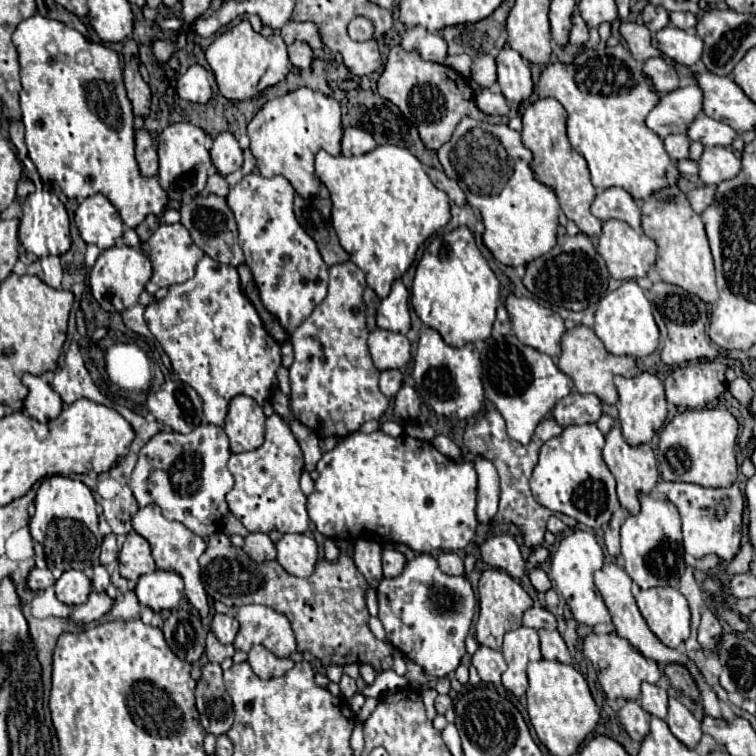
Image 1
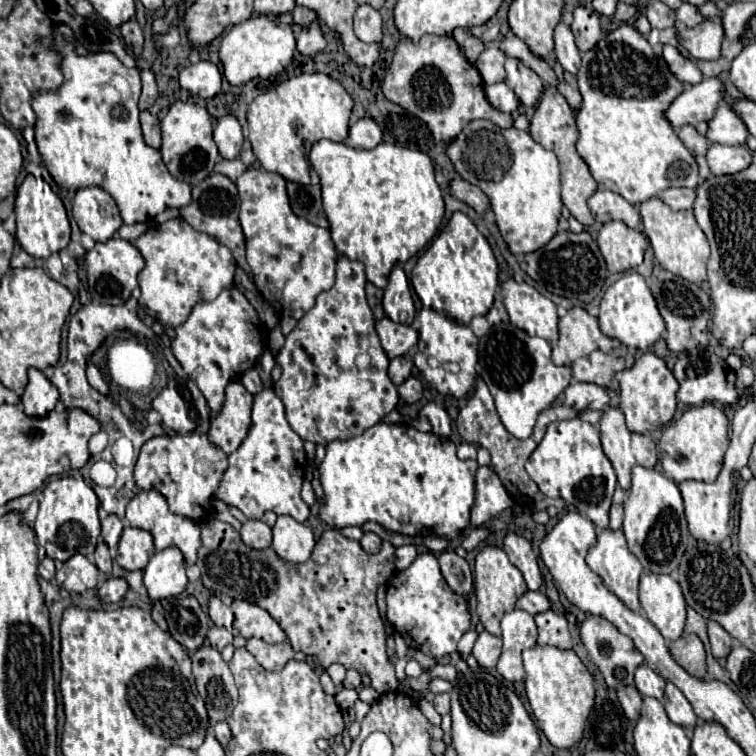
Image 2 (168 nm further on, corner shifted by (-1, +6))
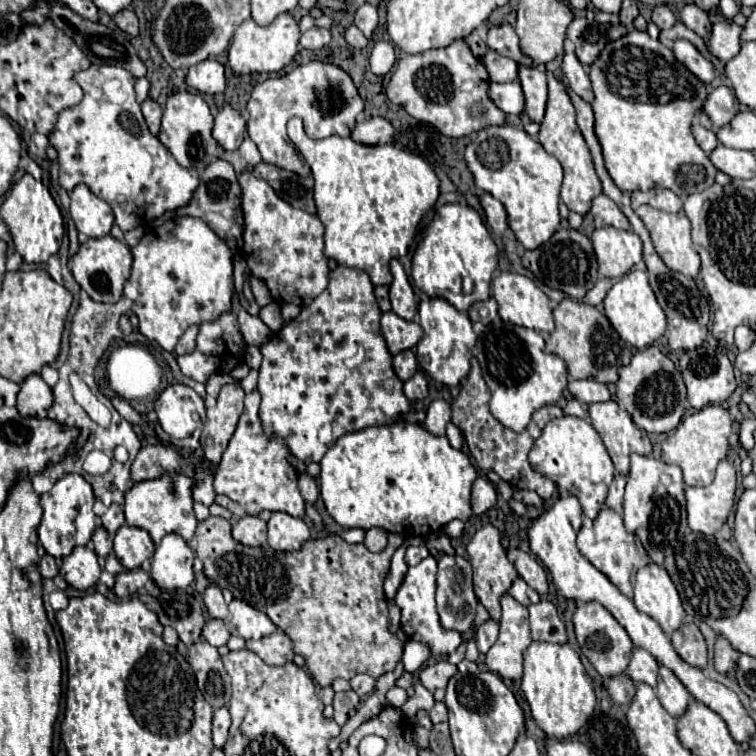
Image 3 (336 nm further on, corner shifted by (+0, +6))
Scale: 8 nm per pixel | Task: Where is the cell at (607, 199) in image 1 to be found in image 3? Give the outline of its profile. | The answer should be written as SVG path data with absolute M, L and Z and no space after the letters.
M605 193L597 195L593 199L593 207L591 213L595 219L599 219L603 225L613 225L617 229L631 229L629 219L623 215L623 211L615 205L615 201L611 201Z

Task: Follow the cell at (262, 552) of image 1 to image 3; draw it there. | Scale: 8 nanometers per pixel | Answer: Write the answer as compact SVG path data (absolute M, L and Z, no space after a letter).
M245 515L233 523L233 537L241 545L261 547L267 543L267 523L259 517Z

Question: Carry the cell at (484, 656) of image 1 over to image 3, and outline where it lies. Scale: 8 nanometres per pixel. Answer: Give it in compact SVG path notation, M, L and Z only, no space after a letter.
M493 619L485 621L485 623L477 629L477 633L475 633L475 643L477 643L477 649L479 649L481 655L485 655L485 653L495 645L497 635L499 635L499 625L497 625Z

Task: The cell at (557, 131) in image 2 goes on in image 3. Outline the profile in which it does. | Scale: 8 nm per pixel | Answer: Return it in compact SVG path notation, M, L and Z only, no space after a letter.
M549 75L549 99L547 99L547 109L545 117L541 121L541 131L539 131L539 143L547 153L559 159L565 177L563 177L563 187L561 187L561 199L569 207L569 211L575 211L579 215L585 215L591 209L591 199L601 193L601 181L595 173L591 153L587 149L587 143L583 141L583 135L579 133L579 127L575 125L575 109L571 105L571 99L563 85Z

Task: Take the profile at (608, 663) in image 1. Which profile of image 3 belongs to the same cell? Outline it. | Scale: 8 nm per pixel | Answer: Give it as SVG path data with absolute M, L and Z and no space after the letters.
M595 601L579 603L573 615L573 623L575 623L575 635L577 635L583 655L599 671L601 677L615 677L627 671L629 659L633 653L633 641L629 639L627 631L615 621L615 617L605 607L601 607Z

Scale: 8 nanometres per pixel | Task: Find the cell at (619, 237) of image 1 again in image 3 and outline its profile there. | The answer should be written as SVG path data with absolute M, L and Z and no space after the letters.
M601 227L591 235L599 273L605 277L621 277L641 261L643 243L633 231L617 227Z

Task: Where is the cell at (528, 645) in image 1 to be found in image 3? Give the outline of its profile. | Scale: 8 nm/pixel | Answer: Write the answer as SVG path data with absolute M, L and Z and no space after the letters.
M503 595L501 607L503 615L499 623L499 639L485 655L485 665L489 665L489 671L501 675L503 679L519 681L523 675L523 651L533 641L529 631L527 607L519 605L511 595Z

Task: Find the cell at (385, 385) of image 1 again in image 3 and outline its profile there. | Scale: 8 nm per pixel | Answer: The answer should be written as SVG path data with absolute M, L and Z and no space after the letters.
M409 349L409 351L403 351L403 353L395 355L395 357L393 357L393 369L395 369L395 375L397 375L401 381L407 381L407 379L417 371L415 353Z

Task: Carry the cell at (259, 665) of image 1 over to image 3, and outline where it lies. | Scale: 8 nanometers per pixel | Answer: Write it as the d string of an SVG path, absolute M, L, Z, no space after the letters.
M275 631L271 637L263 637L259 641L245 641L247 649L257 653L267 665L285 665L293 659L293 645L291 639L283 631Z

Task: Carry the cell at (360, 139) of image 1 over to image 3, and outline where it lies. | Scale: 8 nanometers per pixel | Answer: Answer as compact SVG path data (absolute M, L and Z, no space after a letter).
M371 117L355 125L351 139L363 145L383 145L393 137L393 125L383 117Z

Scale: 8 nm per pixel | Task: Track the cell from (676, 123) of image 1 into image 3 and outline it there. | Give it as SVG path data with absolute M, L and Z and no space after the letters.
M725 85L711 87L711 91L707 93L707 99L703 103L703 113L709 115L709 119L715 123L715 127L727 125L727 121L731 121L731 117L737 113L733 91Z

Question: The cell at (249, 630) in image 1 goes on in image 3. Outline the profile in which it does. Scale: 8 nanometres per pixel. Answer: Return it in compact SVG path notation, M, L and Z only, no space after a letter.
M237 599L229 603L227 627L233 635L239 635L243 639L261 639L277 631L277 627L265 613Z

